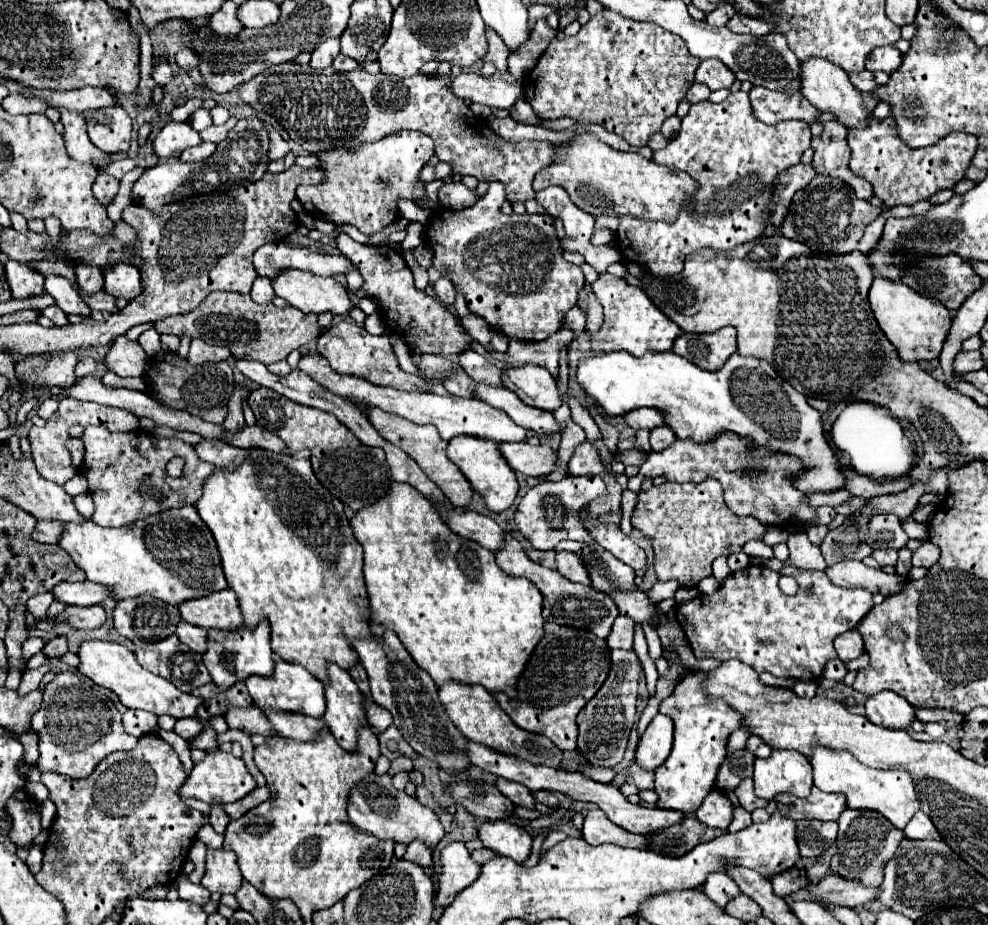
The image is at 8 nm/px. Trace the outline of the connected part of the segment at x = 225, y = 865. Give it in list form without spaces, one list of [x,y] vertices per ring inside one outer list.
[[[220,848],[214,854],[206,856],[206,874],[202,878],[204,888],[218,894],[236,894],[242,882],[242,872],[236,864],[234,854]]]

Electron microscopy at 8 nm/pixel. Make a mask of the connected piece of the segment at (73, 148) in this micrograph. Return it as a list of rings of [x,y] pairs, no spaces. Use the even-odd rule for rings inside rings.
[[[60,110],[60,114],[66,134],[66,150],[70,158],[78,160],[80,164],[92,164],[94,168],[102,168],[108,162],[124,158],[124,154],[106,154],[90,142],[86,134],[86,120],[82,114],[70,114],[68,110]]]

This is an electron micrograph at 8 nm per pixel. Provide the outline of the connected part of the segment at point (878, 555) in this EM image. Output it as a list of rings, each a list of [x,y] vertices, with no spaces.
[[[874,550],[872,552],[872,558],[880,564],[880,566],[886,566],[886,564],[896,564],[898,560],[898,552],[896,550]]]

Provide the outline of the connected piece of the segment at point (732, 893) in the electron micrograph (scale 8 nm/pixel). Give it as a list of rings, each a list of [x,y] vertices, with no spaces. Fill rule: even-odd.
[[[710,874],[710,878],[706,880],[706,886],[702,888],[706,894],[708,894],[708,898],[714,902],[714,904],[718,904],[718,906],[726,906],[732,898],[736,898],[738,894],[740,894],[740,888],[738,888],[738,884],[730,878],[730,876],[726,876],[726,874]]]

